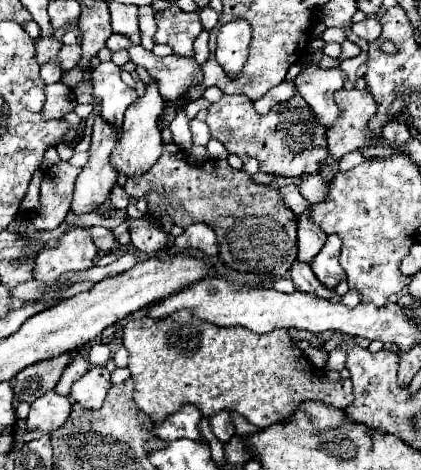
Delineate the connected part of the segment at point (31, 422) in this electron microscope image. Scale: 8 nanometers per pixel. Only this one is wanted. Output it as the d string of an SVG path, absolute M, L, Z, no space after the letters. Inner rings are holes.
M48 391L48 395L42 395L30 405L26 427L32 433L32 437L40 437L64 425L68 415L70 415L70 399L66 395L58 395L56 391Z

